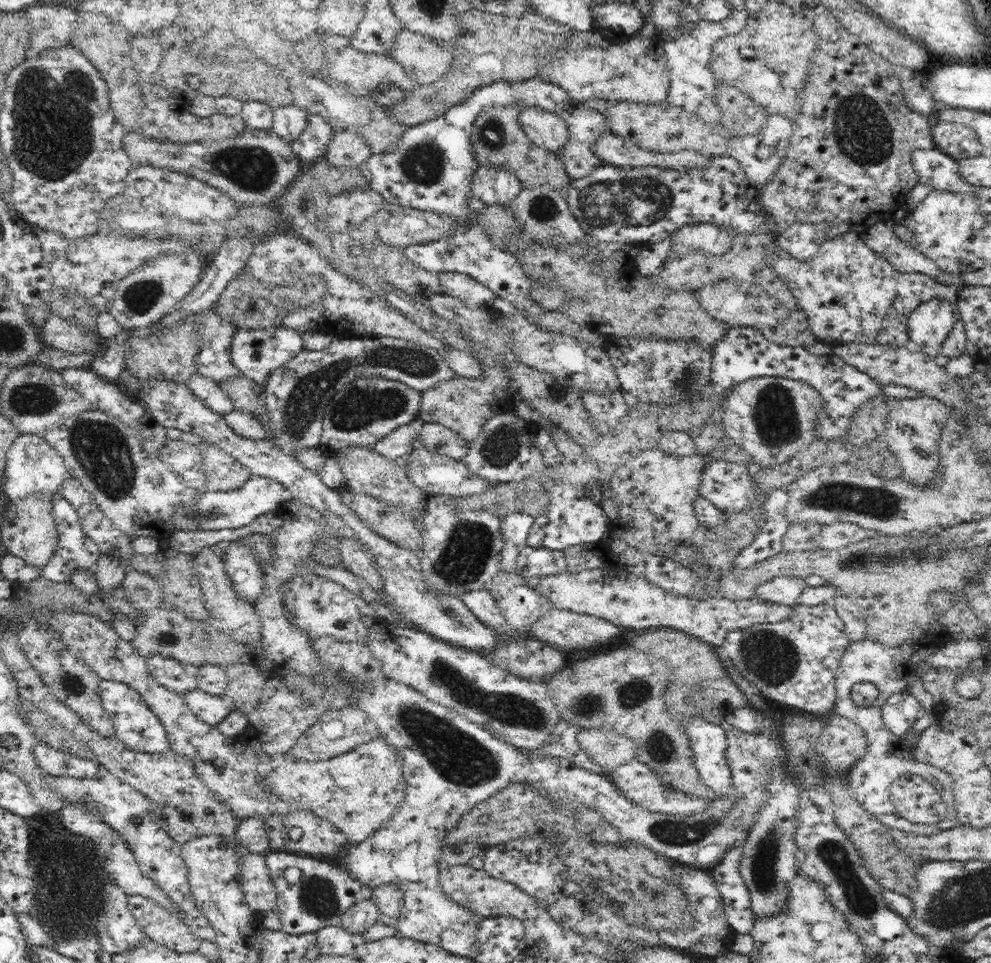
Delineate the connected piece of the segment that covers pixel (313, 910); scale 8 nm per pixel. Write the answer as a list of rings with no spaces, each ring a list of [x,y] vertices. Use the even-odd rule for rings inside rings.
[[[268,851],[265,858],[270,879],[277,890],[275,914],[280,918],[285,933],[314,934],[325,926],[341,926],[348,909],[372,897],[372,888],[352,878],[339,867],[315,860],[312,856],[287,851]]]

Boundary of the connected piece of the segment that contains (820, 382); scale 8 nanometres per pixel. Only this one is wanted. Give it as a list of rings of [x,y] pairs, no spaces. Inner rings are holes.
[[[756,327],[730,328],[712,349],[711,380],[713,384],[725,390],[745,380],[772,376],[800,380],[808,383],[822,396],[824,406],[817,414],[816,437],[820,441],[838,441],[849,432],[851,418],[870,399],[882,394],[882,386],[868,374],[848,365],[837,355],[821,359],[811,355],[807,348],[780,345],[769,342]]]

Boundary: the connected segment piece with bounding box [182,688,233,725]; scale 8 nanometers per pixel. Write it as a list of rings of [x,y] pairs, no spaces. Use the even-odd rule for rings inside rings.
[[[198,688],[187,690],[182,695],[193,714],[211,725],[220,724],[220,721],[233,710],[226,707],[222,695],[214,696]]]

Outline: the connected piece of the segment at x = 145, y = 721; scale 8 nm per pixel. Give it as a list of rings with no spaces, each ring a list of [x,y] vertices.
[[[101,679],[98,685],[98,694],[105,714],[113,722],[115,738],[125,744],[130,754],[135,751],[161,753],[171,748],[164,725],[143,701],[137,690],[129,687],[124,682]]]

